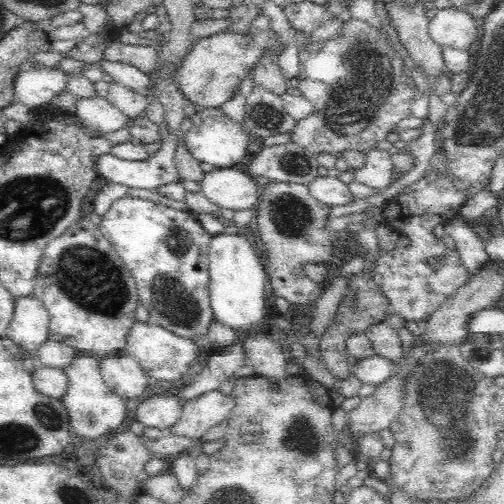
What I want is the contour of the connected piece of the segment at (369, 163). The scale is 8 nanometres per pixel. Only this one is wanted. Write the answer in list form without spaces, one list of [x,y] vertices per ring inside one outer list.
[[[371,148],[364,155],[366,162],[360,168],[352,170],[354,173],[353,180],[378,190],[389,187],[393,178],[397,175],[391,161],[391,152]]]

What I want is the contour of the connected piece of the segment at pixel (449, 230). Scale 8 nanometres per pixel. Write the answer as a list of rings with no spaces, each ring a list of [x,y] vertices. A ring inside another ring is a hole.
[[[456,222],[444,224],[445,233],[456,243],[462,265],[469,272],[467,282],[482,268],[490,258],[480,237],[470,227],[469,223]]]

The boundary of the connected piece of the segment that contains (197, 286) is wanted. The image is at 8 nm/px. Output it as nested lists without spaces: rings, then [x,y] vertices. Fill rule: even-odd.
[[[126,195],[112,202],[97,225],[134,277],[139,300],[149,310],[151,321],[178,337],[191,339],[207,335],[214,322],[208,287],[212,236],[197,218],[190,210],[176,210]]]

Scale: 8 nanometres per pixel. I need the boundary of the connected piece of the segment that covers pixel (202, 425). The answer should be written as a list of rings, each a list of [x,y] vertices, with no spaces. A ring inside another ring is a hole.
[[[213,390],[183,404],[180,418],[167,433],[185,436],[190,439],[200,439],[212,426],[228,419],[235,405],[235,398]]]

